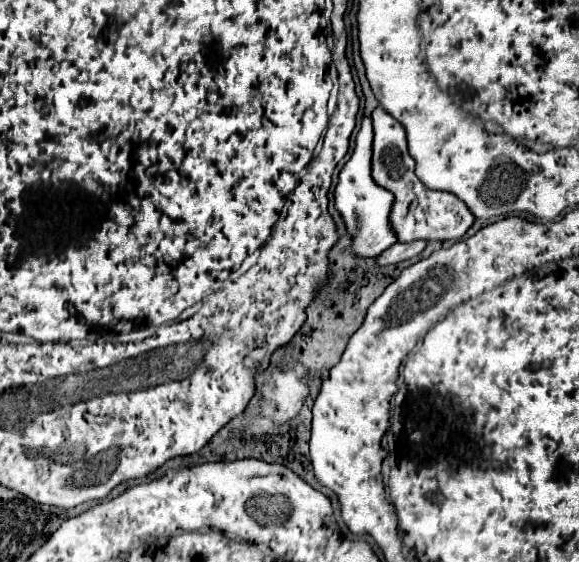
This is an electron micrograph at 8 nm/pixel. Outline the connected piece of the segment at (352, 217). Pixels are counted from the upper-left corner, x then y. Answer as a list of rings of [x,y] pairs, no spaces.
[[[363,117],[361,129],[357,133],[357,145],[351,159],[343,165],[339,173],[339,183],[335,187],[335,207],[343,215],[349,233],[353,235],[353,249],[355,255],[363,257],[377,257],[393,243],[397,243],[397,233],[391,227],[391,207],[395,197],[379,187],[371,177],[371,155],[373,155],[373,127],[371,117]]]

